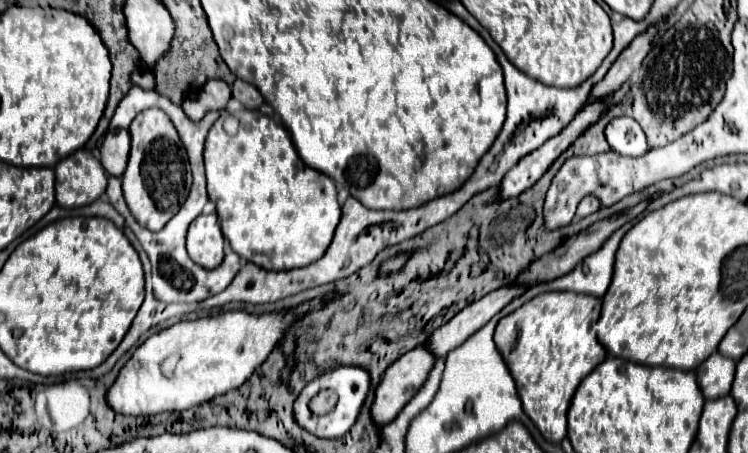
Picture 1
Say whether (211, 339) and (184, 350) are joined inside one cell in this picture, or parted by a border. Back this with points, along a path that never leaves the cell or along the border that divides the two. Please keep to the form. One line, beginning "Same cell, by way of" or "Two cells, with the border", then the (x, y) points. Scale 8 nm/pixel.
Same cell, by way of (198, 344)

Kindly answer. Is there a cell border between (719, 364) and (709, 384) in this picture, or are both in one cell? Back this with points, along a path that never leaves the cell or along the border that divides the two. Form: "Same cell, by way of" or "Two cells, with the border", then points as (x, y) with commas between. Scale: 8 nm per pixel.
Same cell, by way of (712, 374)

